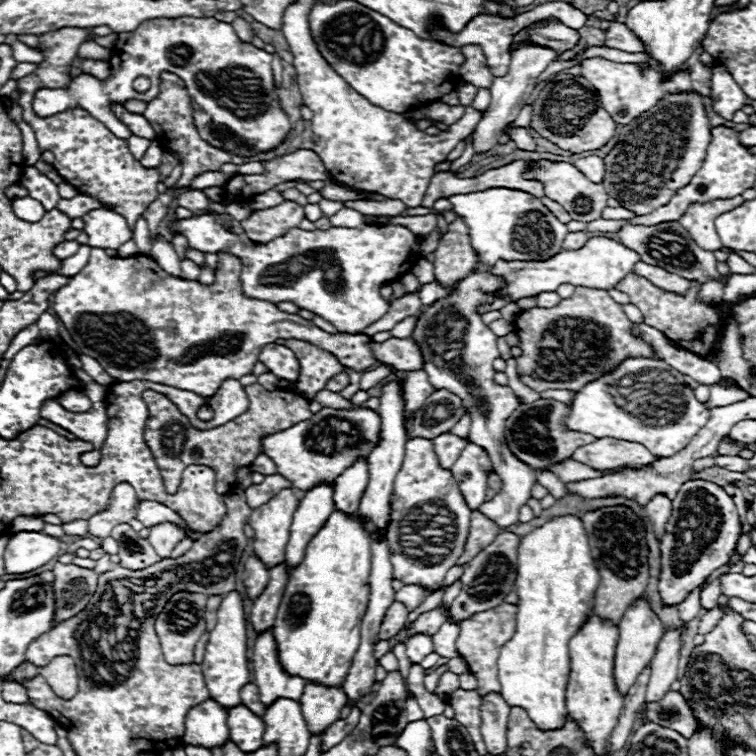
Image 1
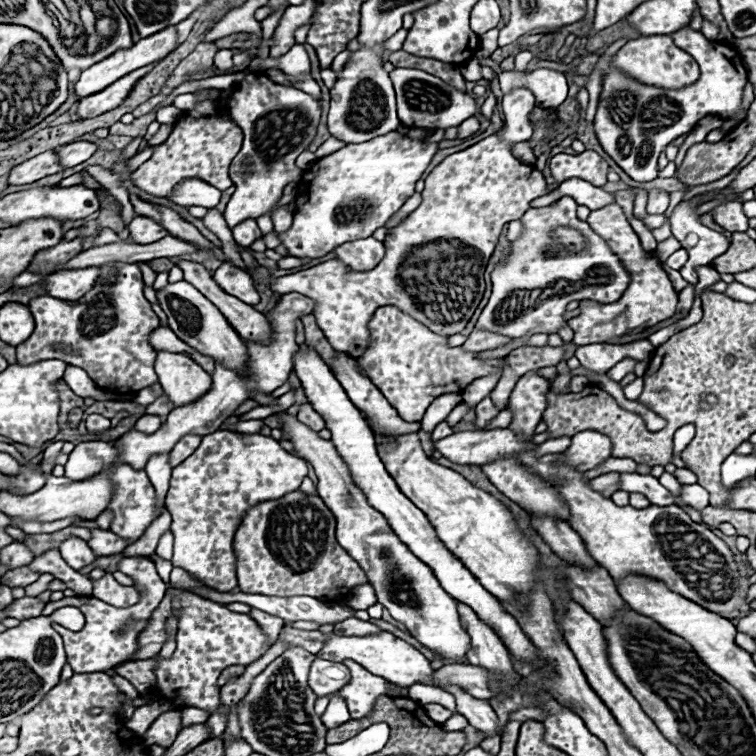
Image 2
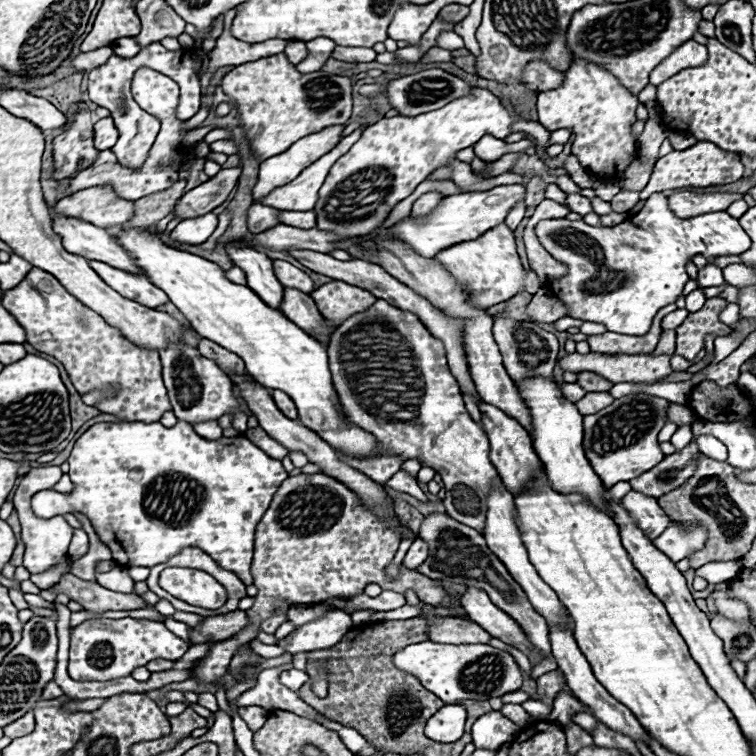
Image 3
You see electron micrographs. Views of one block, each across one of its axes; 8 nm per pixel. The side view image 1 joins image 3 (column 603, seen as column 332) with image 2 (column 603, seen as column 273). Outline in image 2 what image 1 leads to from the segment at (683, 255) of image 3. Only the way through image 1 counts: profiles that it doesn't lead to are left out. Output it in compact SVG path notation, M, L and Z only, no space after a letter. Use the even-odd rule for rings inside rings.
M562 196L554 206L530 208L522 216L524 232L512 242L512 252L496 264L492 270L492 296L482 310L476 330L494 332L508 338L520 338L526 332L546 332L554 334L566 324L564 312L566 304L572 300L596 300L596 302L616 302L628 282L630 274L618 260L618 256L608 248L608 244L592 232L588 222L576 216L576 202L570 196ZM568 226L586 238L586 248L578 254L566 252L566 248L534 248L534 234L550 234L554 228Z

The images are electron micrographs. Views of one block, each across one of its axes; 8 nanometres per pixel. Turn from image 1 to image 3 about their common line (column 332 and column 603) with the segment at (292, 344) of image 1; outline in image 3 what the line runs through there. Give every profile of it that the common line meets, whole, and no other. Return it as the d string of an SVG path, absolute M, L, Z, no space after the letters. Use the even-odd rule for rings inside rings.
M568 354L560 360L560 366L568 372L596 372L606 380L656 384L676 370L670 366L670 357L636 354L636 356L604 356L604 354Z

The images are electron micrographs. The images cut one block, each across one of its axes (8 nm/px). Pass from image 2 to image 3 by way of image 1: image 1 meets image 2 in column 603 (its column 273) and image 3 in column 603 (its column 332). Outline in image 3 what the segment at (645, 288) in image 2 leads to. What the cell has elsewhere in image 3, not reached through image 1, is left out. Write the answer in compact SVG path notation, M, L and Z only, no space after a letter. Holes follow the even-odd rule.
M668 304L668 306L660 308L658 314L652 320L650 330L642 336L624 336L624 334L616 334L616 332L606 332L606 334L600 334L600 336L590 336L588 344L590 344L592 352L608 354L608 356L616 356L616 354L650 354L656 348L656 344L660 340L660 334L662 334L660 320L666 314L674 312L674 310L676 310L676 304Z

